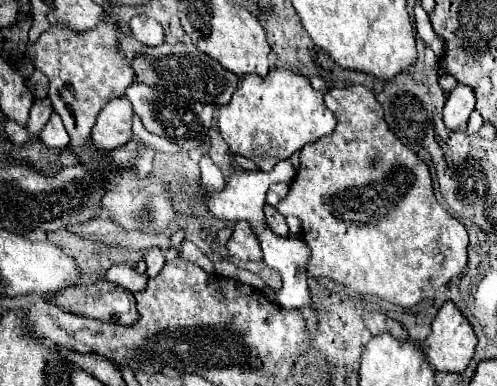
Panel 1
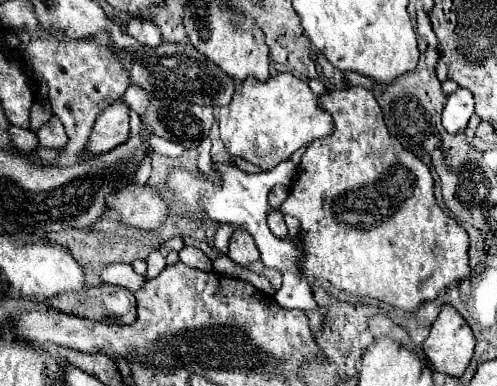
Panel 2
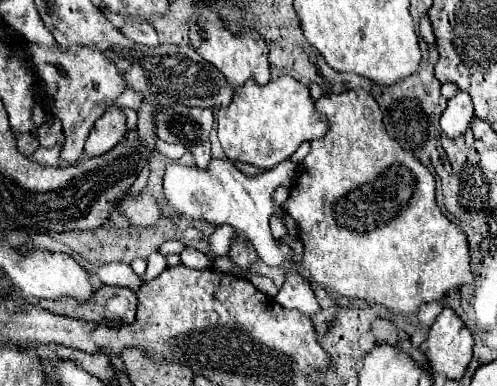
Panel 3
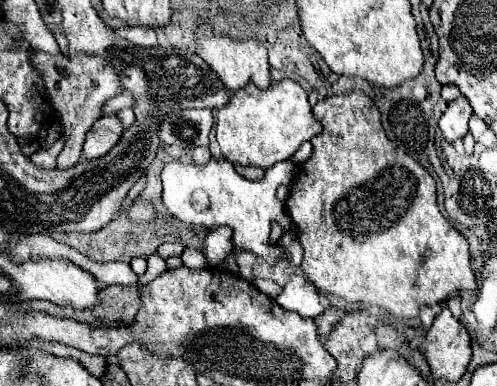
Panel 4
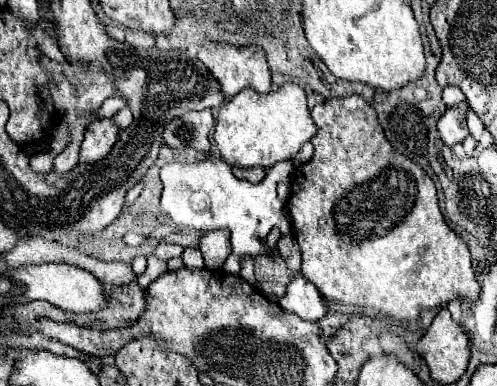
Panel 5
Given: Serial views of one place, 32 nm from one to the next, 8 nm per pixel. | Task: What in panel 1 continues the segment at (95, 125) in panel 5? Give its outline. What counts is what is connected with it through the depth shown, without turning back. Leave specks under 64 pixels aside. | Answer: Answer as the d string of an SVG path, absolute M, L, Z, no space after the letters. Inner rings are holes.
M116 98L98 114L92 128L92 144L98 150L114 150L132 138L132 104L126 98Z

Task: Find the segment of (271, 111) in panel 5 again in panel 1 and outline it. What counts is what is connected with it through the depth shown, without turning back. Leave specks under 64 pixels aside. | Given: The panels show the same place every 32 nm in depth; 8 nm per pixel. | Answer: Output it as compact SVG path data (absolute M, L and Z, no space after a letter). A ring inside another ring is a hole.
M272 70L266 78L246 76L240 80L236 92L232 94L230 104L218 108L218 126L224 142L228 144L234 156L244 156L252 160L260 170L272 170L280 160L288 160L296 150L306 146L308 142L316 142L322 136L328 136L334 130L334 116L324 106L322 92L312 90L308 78L296 76L290 70Z

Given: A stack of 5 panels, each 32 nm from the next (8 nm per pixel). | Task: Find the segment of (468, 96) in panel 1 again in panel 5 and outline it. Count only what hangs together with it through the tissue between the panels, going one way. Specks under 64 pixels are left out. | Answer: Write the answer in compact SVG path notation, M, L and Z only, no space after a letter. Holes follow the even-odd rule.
M466 106L448 108L438 120L438 132L442 142L450 148L464 142L464 138L470 134L466 126Z

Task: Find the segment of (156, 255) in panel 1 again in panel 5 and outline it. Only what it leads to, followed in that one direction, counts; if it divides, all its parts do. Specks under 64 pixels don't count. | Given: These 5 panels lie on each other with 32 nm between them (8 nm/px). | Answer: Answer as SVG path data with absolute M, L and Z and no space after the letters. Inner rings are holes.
M148 258L148 268L146 268L146 272L142 274L142 276L138 276L138 286L142 288L142 290L146 290L158 276L162 276L164 272L168 272L168 268L166 268L166 262L162 262L162 260L156 260L156 258Z

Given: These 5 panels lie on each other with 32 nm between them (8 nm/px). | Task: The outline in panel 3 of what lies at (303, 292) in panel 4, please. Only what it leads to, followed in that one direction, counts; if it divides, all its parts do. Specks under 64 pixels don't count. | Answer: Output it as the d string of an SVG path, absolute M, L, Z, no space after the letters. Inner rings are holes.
M288 272L284 286L280 288L280 292L276 296L276 302L282 308L300 310L306 316L312 316L322 310L316 300L316 294L312 290L312 284L304 276L300 276L298 272Z

